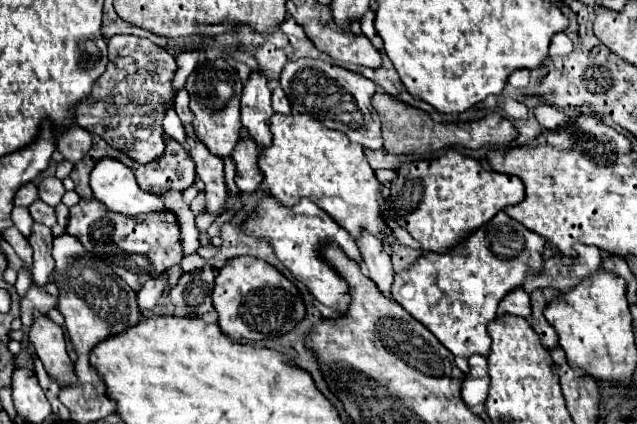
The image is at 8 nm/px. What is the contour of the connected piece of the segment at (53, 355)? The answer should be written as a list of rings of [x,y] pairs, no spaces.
[[[35,315],[35,323],[29,331],[29,341],[33,343],[45,371],[65,385],[75,383],[73,363],[65,351],[65,335],[59,325],[55,325],[47,315]]]

